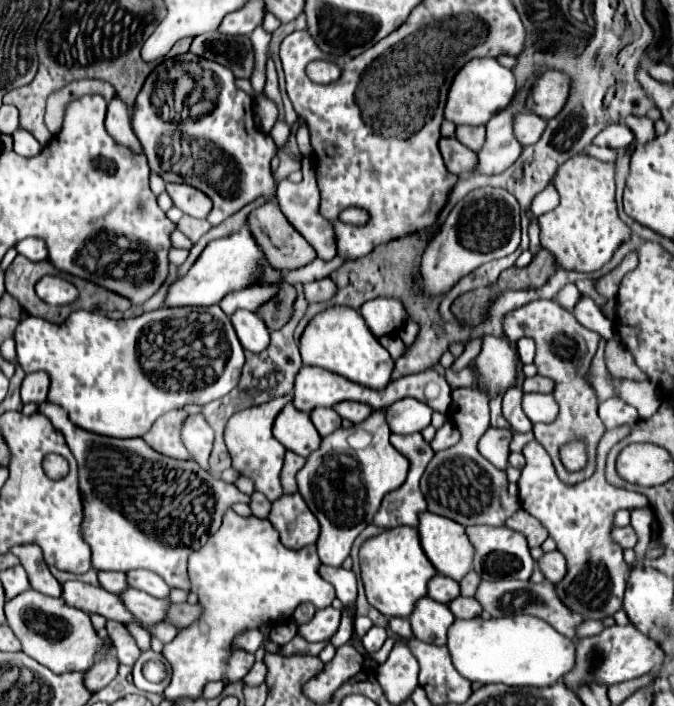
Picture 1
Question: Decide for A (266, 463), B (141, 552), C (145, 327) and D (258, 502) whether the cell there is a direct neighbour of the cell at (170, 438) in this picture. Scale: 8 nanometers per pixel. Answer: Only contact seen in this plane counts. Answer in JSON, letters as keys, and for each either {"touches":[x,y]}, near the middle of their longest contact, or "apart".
{"A":"apart","B":{"touches":[162,453]},"C":{"touches":[159,417]},"D":"apart"}

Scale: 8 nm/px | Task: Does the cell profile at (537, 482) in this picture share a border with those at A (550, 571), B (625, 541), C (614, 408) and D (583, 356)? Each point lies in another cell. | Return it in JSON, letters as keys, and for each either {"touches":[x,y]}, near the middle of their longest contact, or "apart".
{"A":{"touches":[566,565]},"B":{"touches":[615,540]},"C":{"touches":[621,425]},"D":{"touches":[555,468]}}

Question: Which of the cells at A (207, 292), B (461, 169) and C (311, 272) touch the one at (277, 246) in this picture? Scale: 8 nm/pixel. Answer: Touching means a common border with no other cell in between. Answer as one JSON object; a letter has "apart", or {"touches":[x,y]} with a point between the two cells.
{"A":{"touches":[258,243]},"B":"apart","C":{"touches":[299,267]}}

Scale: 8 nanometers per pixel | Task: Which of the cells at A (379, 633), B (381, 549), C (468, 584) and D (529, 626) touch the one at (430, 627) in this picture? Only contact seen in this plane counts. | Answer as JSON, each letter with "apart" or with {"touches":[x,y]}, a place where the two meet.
{"A":"apart","B":{"touches":[415,606]},"C":"apart","D":{"touches":[447,632]}}

